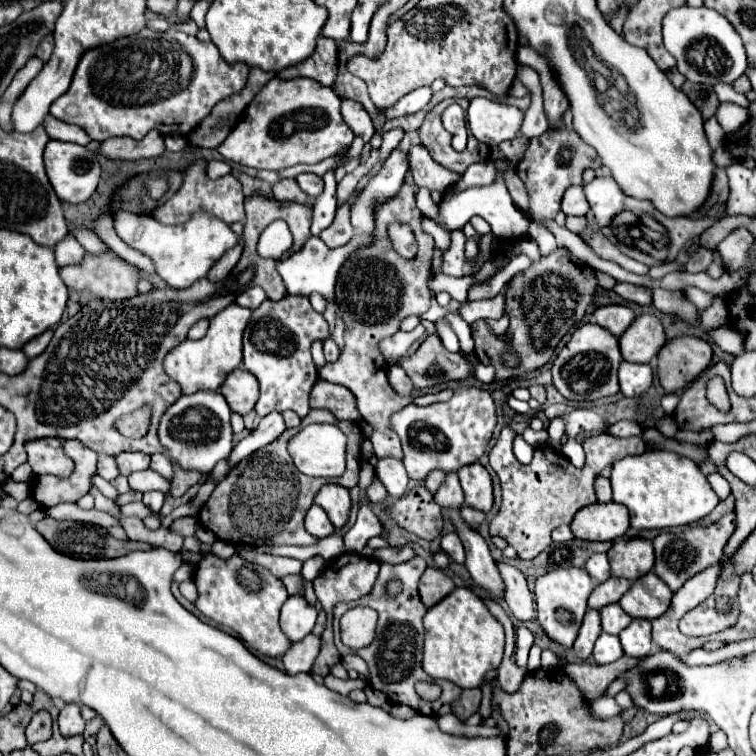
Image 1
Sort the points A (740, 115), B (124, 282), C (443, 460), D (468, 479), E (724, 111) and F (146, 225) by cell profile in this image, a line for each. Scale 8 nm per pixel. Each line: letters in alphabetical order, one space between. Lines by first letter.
A E
B
C
D
F

